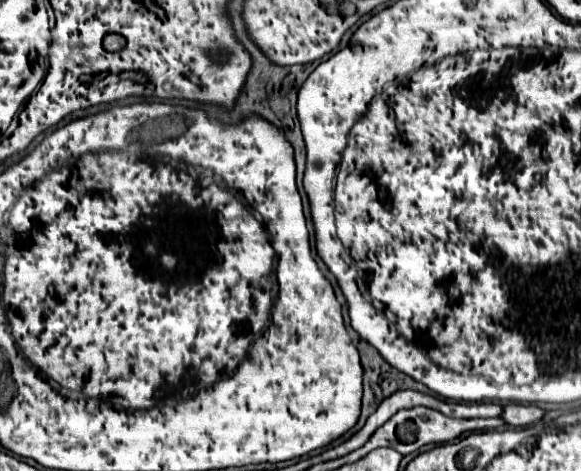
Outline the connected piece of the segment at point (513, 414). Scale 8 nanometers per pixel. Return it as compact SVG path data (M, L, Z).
M504 405L504 415L502 419L512 425L512 427L528 427L532 423L538 423L544 417L544 409L536 407L536 405Z

